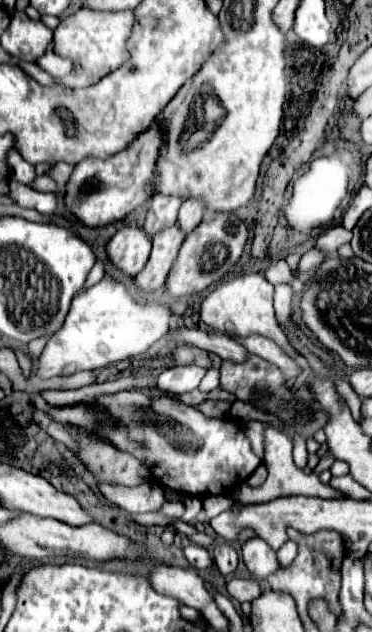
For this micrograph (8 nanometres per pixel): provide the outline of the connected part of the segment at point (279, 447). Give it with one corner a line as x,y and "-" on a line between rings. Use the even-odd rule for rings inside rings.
265,429
265,465
267,465
267,471
269,471
269,477
267,481
261,485
261,487
249,487
247,483
239,485
235,491
233,491
233,499
239,501
239,503
267,503
271,499
277,499
277,497
289,497
289,495
313,495
313,497
341,497
339,491
335,491
333,487
329,485
323,485
319,481
319,477
315,473
305,473
303,469
299,469
295,463
293,463
293,441
277,431
277,429

